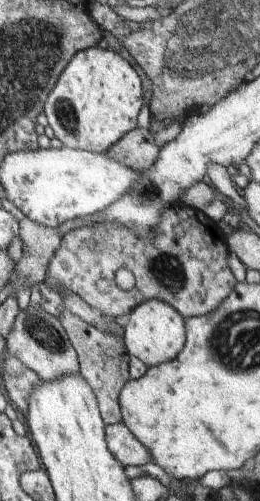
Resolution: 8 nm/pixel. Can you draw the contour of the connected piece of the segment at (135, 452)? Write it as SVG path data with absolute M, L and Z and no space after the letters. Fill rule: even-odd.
M123 421L107 426L107 442L109 450L124 467L155 464L148 448L133 434L132 430L128 429Z

